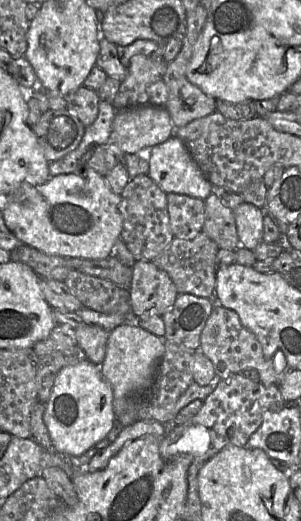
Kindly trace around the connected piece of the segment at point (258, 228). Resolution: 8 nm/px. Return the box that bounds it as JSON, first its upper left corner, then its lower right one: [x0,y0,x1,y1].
[233,202,264,251]

